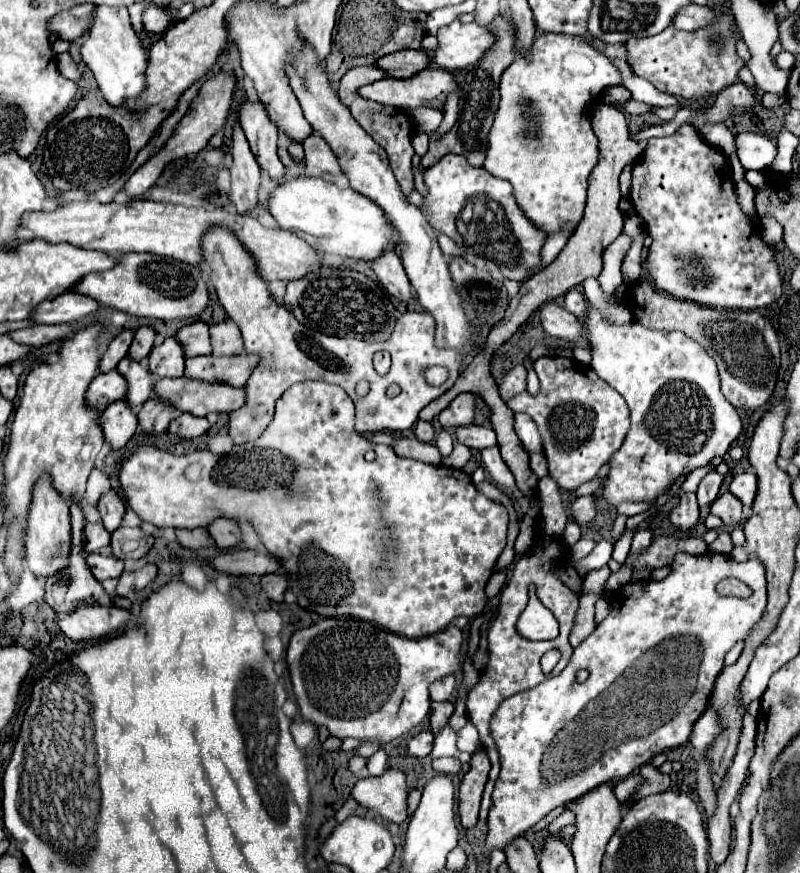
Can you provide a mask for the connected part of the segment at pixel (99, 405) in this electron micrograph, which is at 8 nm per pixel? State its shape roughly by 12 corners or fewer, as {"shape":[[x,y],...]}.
{"shape":[[116,369],[98,373],[86,393],[98,411],[126,397],[126,379]]}

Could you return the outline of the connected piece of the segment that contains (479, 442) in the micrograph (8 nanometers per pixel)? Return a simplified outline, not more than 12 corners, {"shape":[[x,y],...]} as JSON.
{"shape":[[458,427],[458,441],[470,449],[498,445],[492,427]]}

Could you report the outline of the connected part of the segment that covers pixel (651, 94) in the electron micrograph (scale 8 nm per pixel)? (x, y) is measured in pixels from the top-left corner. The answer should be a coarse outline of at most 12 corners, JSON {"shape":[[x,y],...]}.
{"shape":[[610,59],[620,71],[622,85],[636,101],[656,107],[678,103],[646,79],[632,75],[624,59]]}

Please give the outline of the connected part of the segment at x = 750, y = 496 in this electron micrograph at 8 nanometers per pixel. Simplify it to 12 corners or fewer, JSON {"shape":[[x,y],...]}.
{"shape":[[738,473],[730,483],[730,493],[744,507],[756,495],[756,475]]}

